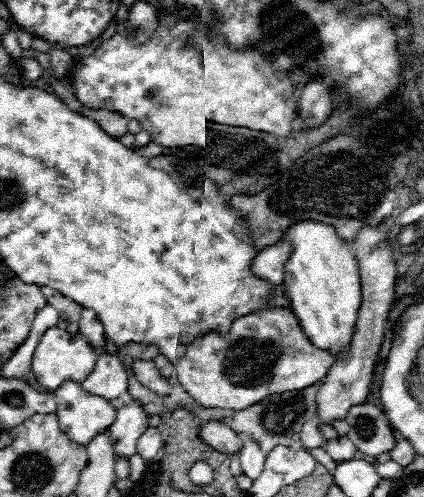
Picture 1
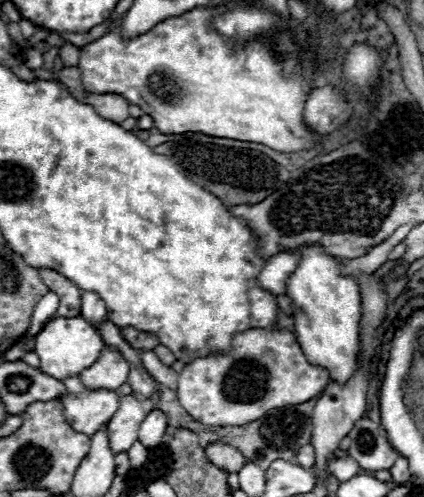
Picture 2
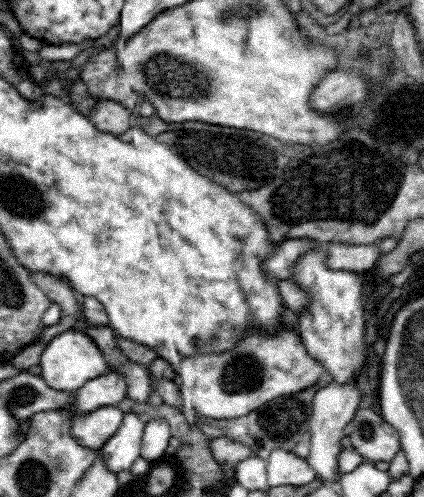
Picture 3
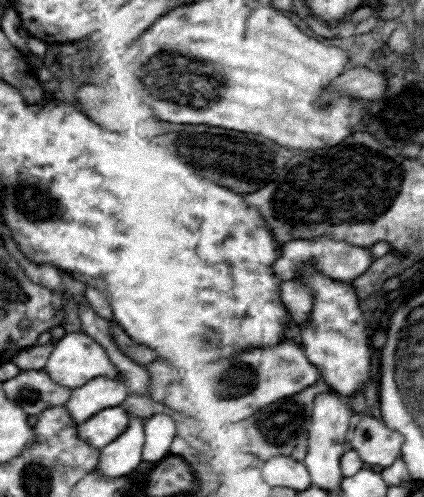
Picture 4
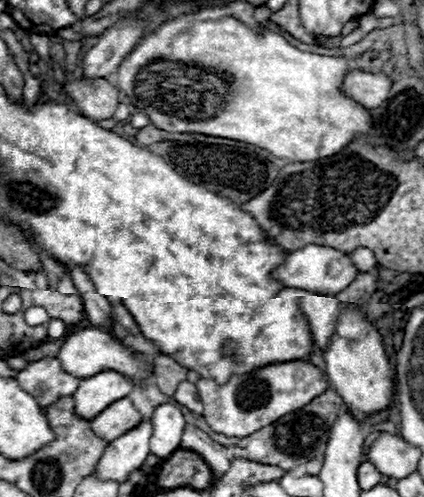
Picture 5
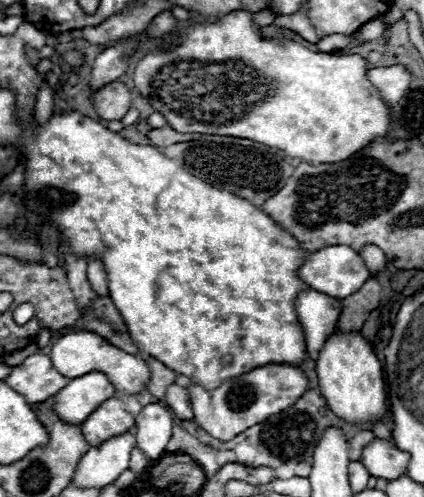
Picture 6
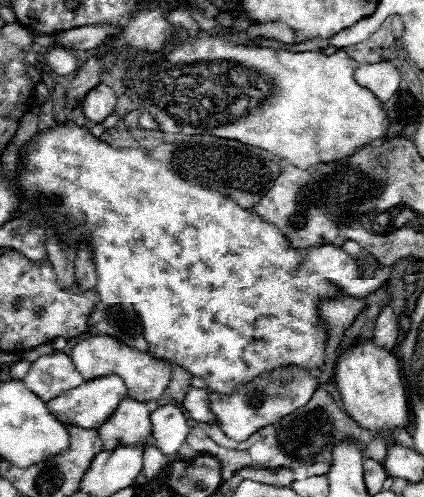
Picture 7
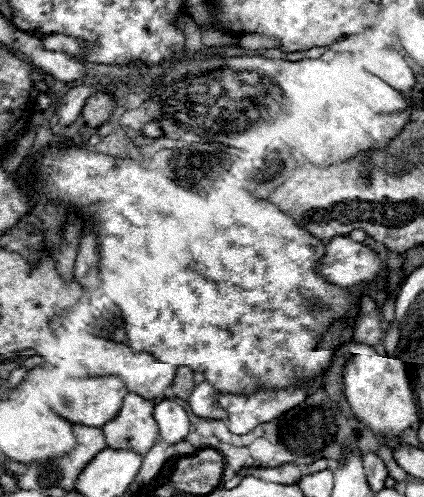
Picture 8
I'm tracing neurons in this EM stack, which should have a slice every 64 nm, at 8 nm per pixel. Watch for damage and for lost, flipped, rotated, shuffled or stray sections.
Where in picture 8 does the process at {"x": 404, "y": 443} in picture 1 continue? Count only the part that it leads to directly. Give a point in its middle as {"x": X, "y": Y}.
{"x": 423, "y": 496}

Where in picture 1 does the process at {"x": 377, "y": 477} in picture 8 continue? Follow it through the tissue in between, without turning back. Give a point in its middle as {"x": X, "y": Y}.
{"x": 342, "y": 450}

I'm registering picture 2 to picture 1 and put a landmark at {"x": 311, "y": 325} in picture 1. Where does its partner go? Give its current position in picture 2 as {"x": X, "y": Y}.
{"x": 309, "y": 339}

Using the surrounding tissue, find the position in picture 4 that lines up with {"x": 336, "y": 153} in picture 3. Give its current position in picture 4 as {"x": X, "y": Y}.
{"x": 334, "y": 154}

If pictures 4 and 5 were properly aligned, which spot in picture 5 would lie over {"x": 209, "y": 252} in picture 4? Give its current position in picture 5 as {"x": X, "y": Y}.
{"x": 200, "y": 260}

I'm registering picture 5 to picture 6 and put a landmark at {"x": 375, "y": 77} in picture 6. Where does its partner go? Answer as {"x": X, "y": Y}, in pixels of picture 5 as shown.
{"x": 363, "y": 76}

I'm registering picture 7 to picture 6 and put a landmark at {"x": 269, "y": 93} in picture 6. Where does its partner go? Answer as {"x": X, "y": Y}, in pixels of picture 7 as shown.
{"x": 254, "y": 94}

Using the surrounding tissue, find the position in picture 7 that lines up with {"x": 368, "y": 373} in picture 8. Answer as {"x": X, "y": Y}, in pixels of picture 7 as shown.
{"x": 366, "y": 379}

